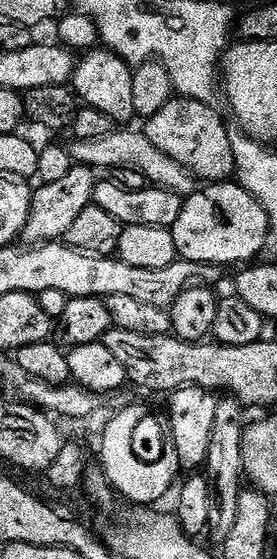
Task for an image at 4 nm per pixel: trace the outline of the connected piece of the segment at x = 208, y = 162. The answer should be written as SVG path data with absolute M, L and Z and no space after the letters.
M177 95L158 114L147 117L146 134L152 142L180 164L201 176L204 182L224 182L236 172L232 136L224 120L211 108L211 103Z

